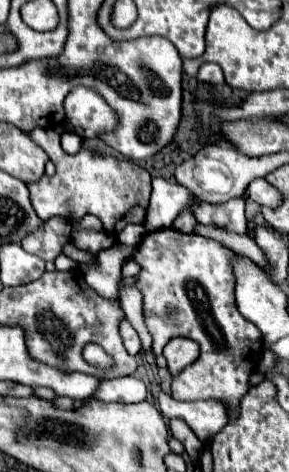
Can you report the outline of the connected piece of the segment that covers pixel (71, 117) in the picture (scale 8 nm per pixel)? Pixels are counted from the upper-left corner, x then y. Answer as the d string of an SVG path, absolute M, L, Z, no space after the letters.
M74 89L64 101L64 109L66 127L84 139L98 137L116 127L116 113L112 113L112 109L104 105L102 97L92 89Z

